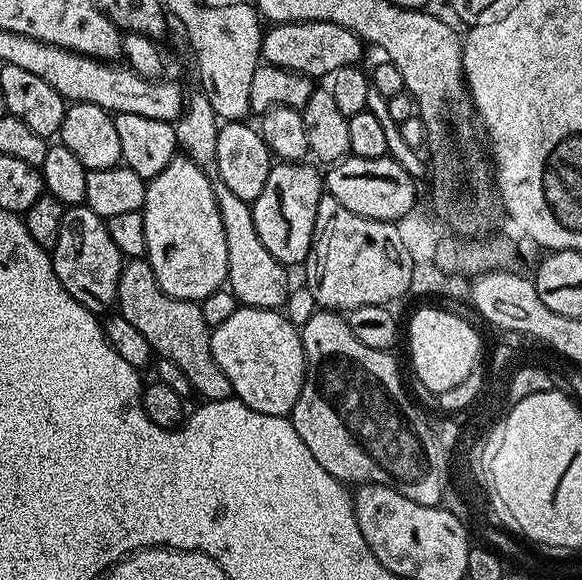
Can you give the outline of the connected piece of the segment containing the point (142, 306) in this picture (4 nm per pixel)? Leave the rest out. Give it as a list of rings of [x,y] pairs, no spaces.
[[[146,258],[123,262],[116,311],[143,335],[158,359],[173,361],[183,371],[195,396],[203,395],[201,398],[206,401],[224,401],[234,395],[228,377],[224,377],[224,369],[220,369],[220,365],[216,365],[216,357],[212,357],[212,329],[204,321],[201,306],[193,299],[177,299],[164,293]]]

